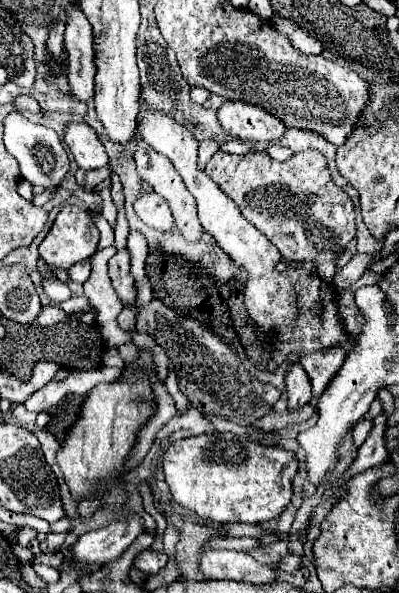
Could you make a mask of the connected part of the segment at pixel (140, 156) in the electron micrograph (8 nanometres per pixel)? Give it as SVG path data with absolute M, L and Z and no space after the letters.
M136 140L136 146L134 146L132 154L134 154L134 162L136 162L136 170L138 170L140 178L144 182L148 182L152 186L152 190L158 192L170 204L172 216L176 220L176 226L182 230L182 234L186 236L186 240L190 240L190 242L198 240L200 234L202 234L202 226L200 226L200 220L198 220L198 214L196 214L196 204L194 204L194 198L190 196L190 192L186 190L182 178L178 176L174 164L166 156L162 156L160 152L156 152L144 140Z

